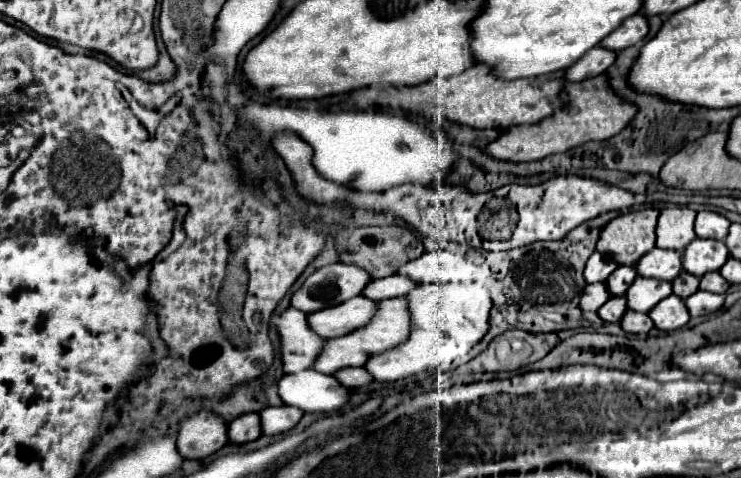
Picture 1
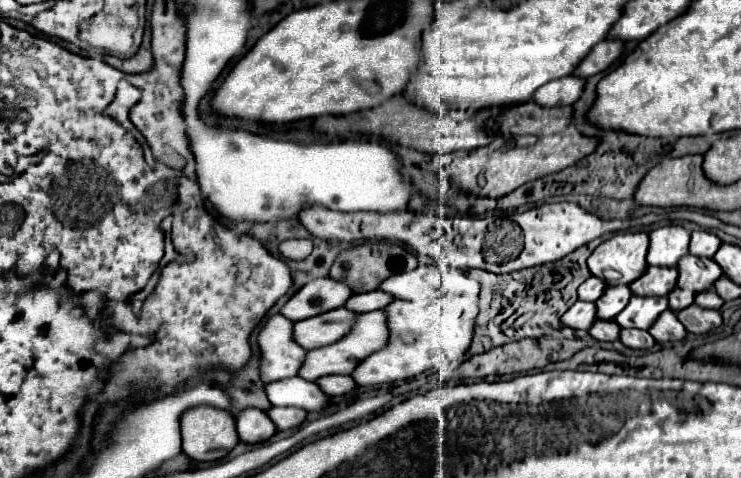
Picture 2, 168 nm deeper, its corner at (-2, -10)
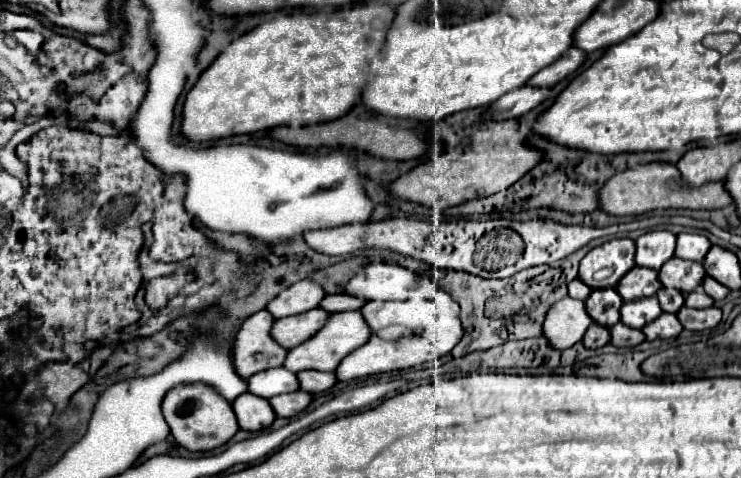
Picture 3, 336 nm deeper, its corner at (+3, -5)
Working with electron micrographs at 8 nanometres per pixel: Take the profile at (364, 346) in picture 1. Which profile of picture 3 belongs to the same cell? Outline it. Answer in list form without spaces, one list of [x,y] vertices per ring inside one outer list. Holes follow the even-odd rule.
[[[359,311],[333,313],[333,315],[329,315],[325,325],[311,339],[307,339],[305,343],[293,347],[287,353],[287,359],[285,359],[283,365],[293,373],[299,373],[299,371],[305,371],[305,369],[335,371],[345,355],[349,355],[353,349],[367,343],[369,335],[371,335],[371,331],[369,331],[369,327],[367,327],[367,323],[365,323],[365,319],[363,319],[363,315]]]

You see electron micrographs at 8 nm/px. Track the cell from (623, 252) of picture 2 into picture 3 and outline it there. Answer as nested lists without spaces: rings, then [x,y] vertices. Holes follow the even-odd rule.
[[[611,239],[595,249],[591,249],[581,265],[579,265],[579,279],[589,285],[591,289],[605,289],[605,287],[615,287],[617,281],[629,271],[633,269],[633,259],[635,259],[635,243],[631,239]],[[605,267],[613,267],[613,275],[603,279],[603,281],[595,281],[593,273]]]

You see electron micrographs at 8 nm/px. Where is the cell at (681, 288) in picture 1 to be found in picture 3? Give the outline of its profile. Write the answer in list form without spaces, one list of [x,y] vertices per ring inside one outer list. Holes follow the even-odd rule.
[[[663,287],[657,293],[657,299],[659,299],[661,309],[665,313],[677,313],[683,307],[683,301],[685,301],[685,297],[679,291],[673,291],[673,289],[667,289],[667,287]]]

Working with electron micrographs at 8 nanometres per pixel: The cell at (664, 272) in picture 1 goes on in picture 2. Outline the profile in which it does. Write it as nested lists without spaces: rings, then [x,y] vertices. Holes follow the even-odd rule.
[[[648,266],[648,270],[630,284],[630,290],[636,296],[668,296],[668,292],[676,288],[676,282],[678,282],[676,268]]]

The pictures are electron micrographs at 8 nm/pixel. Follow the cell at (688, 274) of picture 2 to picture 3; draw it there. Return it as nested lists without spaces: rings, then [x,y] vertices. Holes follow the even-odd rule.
[[[669,259],[661,269],[659,269],[659,281],[663,287],[673,287],[681,293],[691,293],[695,291],[705,277],[705,269],[701,263],[689,263],[683,259]]]

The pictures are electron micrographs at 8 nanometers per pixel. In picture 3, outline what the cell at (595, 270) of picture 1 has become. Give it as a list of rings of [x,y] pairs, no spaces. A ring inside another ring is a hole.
[[[573,279],[573,283],[569,283],[569,297],[579,299],[579,301],[587,301],[589,293],[591,293],[591,289],[585,283],[581,283],[581,279]]]

